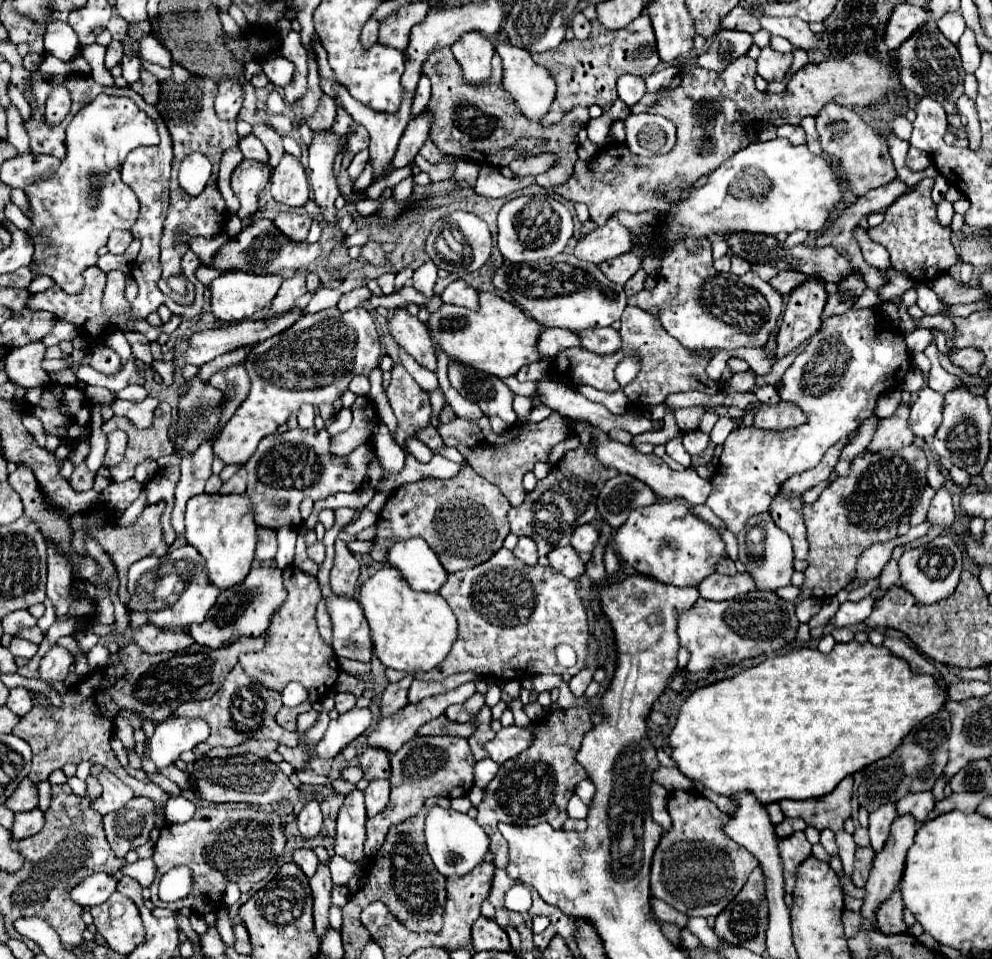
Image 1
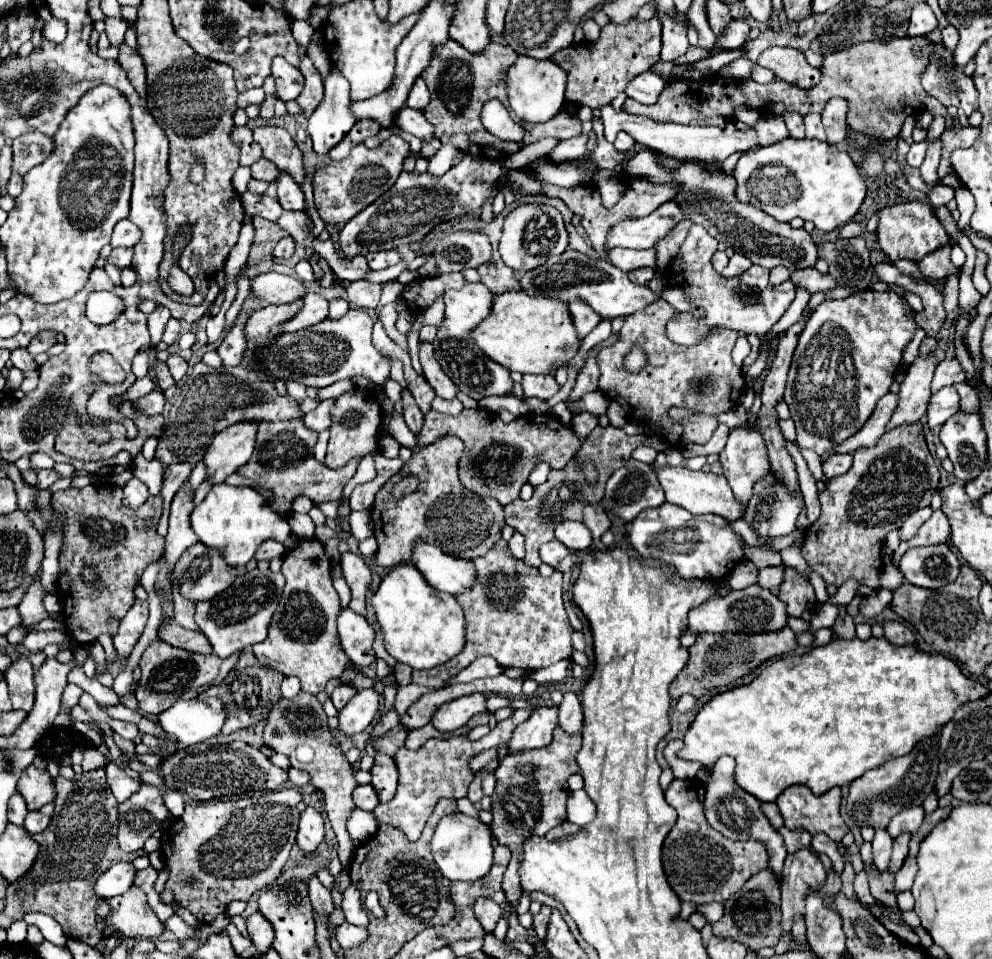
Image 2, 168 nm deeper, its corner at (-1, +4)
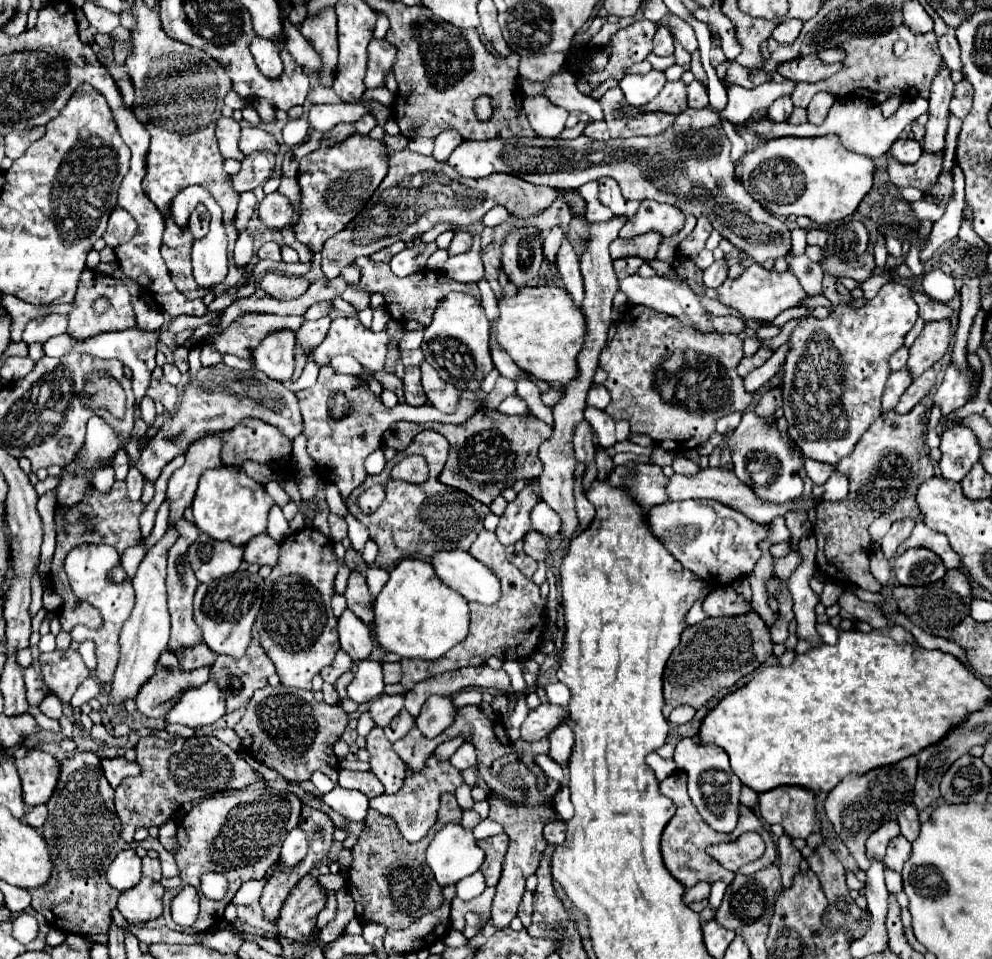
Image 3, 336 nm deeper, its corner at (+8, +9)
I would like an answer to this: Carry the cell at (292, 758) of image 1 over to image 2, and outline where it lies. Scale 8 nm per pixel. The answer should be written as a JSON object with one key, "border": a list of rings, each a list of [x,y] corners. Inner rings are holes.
{"border":[[[300,691],[292,699],[280,699],[272,705],[272,711],[266,717],[266,727],[262,733],[264,745],[274,749],[276,753],[284,753],[290,759],[290,767],[308,771],[312,775],[312,785],[324,793],[324,809],[328,819],[332,821],[332,829],[338,839],[338,859],[344,867],[350,865],[354,855],[354,843],[346,831],[346,819],[354,807],[352,791],[356,787],[356,779],[352,775],[352,765],[346,761],[340,743],[332,737],[328,727],[328,717],[322,709],[322,703],[304,691]]]}

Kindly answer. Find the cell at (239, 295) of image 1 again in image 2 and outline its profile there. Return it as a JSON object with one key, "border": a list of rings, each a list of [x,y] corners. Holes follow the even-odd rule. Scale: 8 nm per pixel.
{"border":[[[270,271],[252,279],[252,293],[256,299],[264,299],[272,305],[284,305],[306,297],[308,289],[300,279]]]}

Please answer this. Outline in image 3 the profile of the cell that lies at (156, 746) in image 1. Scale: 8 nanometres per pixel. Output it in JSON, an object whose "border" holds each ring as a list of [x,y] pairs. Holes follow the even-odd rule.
{"border":[[[207,682],[199,688],[183,692],[183,696],[167,712],[169,724],[183,724],[189,728],[203,728],[217,722],[225,714],[225,698],[215,682]]]}

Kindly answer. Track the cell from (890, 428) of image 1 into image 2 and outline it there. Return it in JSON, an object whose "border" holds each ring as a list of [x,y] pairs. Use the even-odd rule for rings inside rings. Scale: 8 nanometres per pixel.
{"border":[[[936,355],[918,357],[906,371],[904,381],[900,383],[900,403],[888,423],[888,429],[894,429],[902,423],[914,423],[926,415],[930,399],[930,383],[934,369],[938,365]]]}

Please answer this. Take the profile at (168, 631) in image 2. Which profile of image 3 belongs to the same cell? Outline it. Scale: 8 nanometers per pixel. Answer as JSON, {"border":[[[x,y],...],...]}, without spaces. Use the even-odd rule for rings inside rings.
{"border":[[[199,642],[197,646],[179,650],[177,658],[179,658],[183,670],[193,670],[193,668],[209,666],[209,664],[215,662],[215,654],[209,650],[209,646],[205,642]]]}

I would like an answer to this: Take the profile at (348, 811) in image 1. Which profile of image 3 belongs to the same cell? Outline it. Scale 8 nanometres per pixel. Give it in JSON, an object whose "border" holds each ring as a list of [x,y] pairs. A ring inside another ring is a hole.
{"border":[[[339,770],[339,786],[349,788],[349,790],[359,790],[367,798],[375,798],[375,796],[383,794],[383,784],[371,772]]]}

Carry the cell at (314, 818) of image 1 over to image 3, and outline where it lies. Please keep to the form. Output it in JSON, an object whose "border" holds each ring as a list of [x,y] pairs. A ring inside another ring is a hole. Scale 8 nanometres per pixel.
{"border":[[[297,826],[287,834],[279,860],[285,866],[295,866],[305,858],[305,854],[307,854],[307,834],[303,832],[301,826]]]}

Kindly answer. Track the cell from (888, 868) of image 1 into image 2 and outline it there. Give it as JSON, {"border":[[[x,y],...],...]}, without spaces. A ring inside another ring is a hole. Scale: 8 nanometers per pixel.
{"border":[[[900,835],[896,841],[894,841],[894,851],[892,851],[892,861],[890,861],[890,871],[896,873],[904,859],[908,857],[908,843],[910,843],[910,835]]]}

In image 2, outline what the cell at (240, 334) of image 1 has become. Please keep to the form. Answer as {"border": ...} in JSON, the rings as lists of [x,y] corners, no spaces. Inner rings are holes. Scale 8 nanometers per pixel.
{"border":[[[308,293],[304,297],[304,307],[302,311],[288,323],[284,323],[282,327],[286,331],[300,331],[300,329],[308,329],[320,321],[324,321],[328,317],[328,301],[316,293]]]}

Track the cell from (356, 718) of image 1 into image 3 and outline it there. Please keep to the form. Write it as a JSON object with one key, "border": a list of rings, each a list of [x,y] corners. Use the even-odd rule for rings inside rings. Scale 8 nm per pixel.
{"border":[[[363,660],[355,672],[353,682],[347,686],[347,696],[355,704],[371,702],[383,694],[383,674],[377,660]]]}

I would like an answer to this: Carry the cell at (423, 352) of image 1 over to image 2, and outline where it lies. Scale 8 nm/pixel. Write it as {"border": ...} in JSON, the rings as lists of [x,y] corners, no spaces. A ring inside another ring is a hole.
{"border":[[[422,343],[420,345],[420,363],[422,363],[422,371],[424,371],[424,377],[426,381],[430,383],[430,387],[434,389],[434,393],[440,397],[440,399],[454,399],[456,397],[456,385],[452,383],[452,379],[440,369],[438,361],[434,359],[434,351],[432,351],[432,345],[430,343]]]}

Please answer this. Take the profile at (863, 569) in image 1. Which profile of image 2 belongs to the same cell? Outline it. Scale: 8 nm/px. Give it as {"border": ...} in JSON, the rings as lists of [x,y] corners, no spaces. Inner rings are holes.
{"border":[[[848,579],[842,587],[838,587],[836,595],[830,595],[830,597],[828,597],[828,601],[830,601],[830,603],[836,603],[836,605],[846,605],[846,603],[852,601],[852,597],[854,597],[856,591],[858,591],[858,587],[862,587],[860,581]]]}

